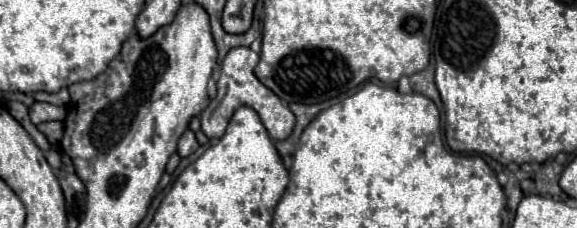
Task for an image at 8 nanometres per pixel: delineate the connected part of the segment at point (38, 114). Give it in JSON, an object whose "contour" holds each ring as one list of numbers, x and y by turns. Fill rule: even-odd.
{"contour":[[33,103,29,107,29,117,35,125,43,123,43,121,55,121,55,119,63,119,65,117,65,109,63,107,55,107,51,103]]}

